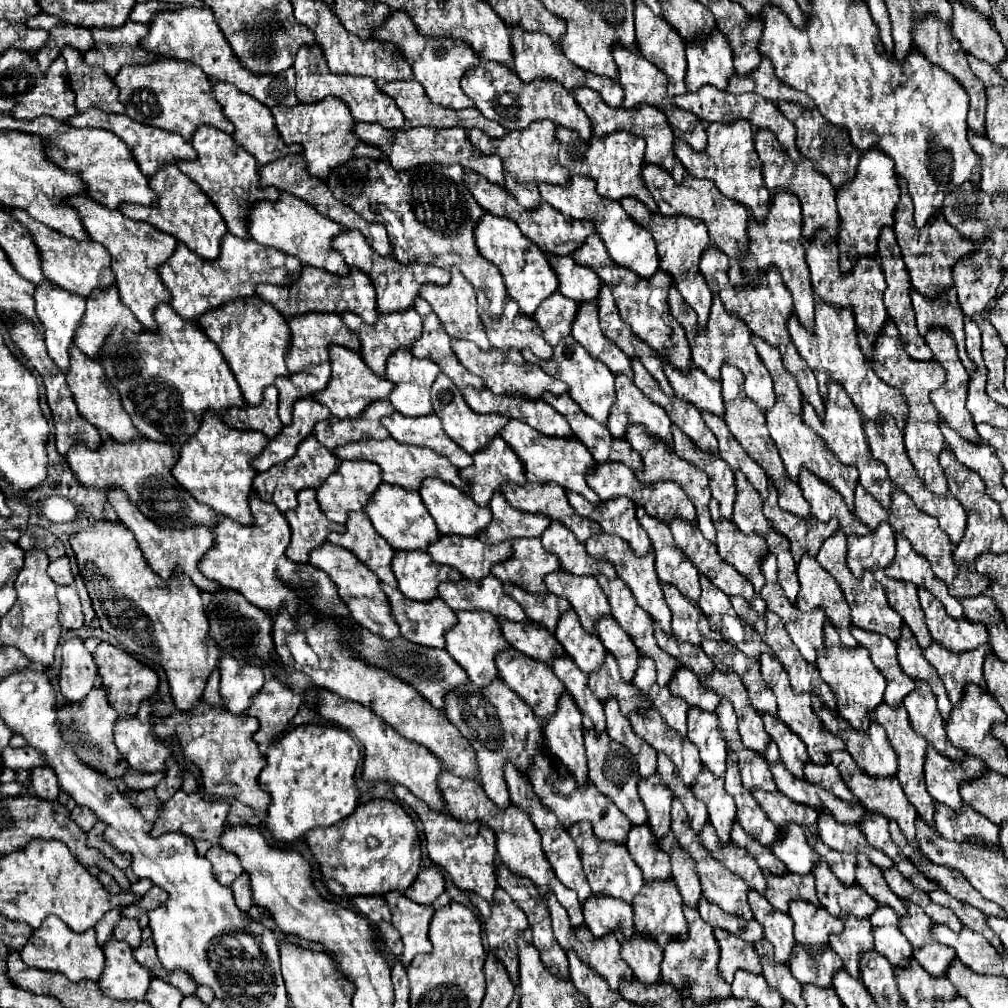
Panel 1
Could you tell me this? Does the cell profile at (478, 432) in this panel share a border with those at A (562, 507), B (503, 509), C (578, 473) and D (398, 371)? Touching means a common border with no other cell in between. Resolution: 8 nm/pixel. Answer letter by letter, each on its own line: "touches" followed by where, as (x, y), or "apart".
A: apart
B: apart
C: touches (504, 426)
D: touches (430, 393)

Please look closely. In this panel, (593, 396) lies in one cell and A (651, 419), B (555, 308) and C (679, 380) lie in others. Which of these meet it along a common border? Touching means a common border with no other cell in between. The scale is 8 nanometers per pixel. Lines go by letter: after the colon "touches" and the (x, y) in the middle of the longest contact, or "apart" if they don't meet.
A: touches (613, 400)
B: touches (561, 339)
C: apart

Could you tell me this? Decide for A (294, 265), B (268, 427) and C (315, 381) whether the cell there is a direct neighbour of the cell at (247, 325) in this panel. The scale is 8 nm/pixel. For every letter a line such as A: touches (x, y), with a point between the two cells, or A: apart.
A: touches (224, 305)
B: touches (262, 395)
C: touches (281, 377)

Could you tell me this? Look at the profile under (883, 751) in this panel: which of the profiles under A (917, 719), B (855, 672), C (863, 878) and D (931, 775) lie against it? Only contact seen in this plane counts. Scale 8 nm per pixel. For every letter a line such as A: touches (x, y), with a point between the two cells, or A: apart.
A: apart
B: touches (852, 727)
C: apart
D: apart

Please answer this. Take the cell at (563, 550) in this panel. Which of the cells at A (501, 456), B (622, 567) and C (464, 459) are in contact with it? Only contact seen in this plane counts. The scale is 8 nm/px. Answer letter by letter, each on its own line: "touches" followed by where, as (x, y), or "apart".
A: apart
B: touches (601, 559)
C: apart

